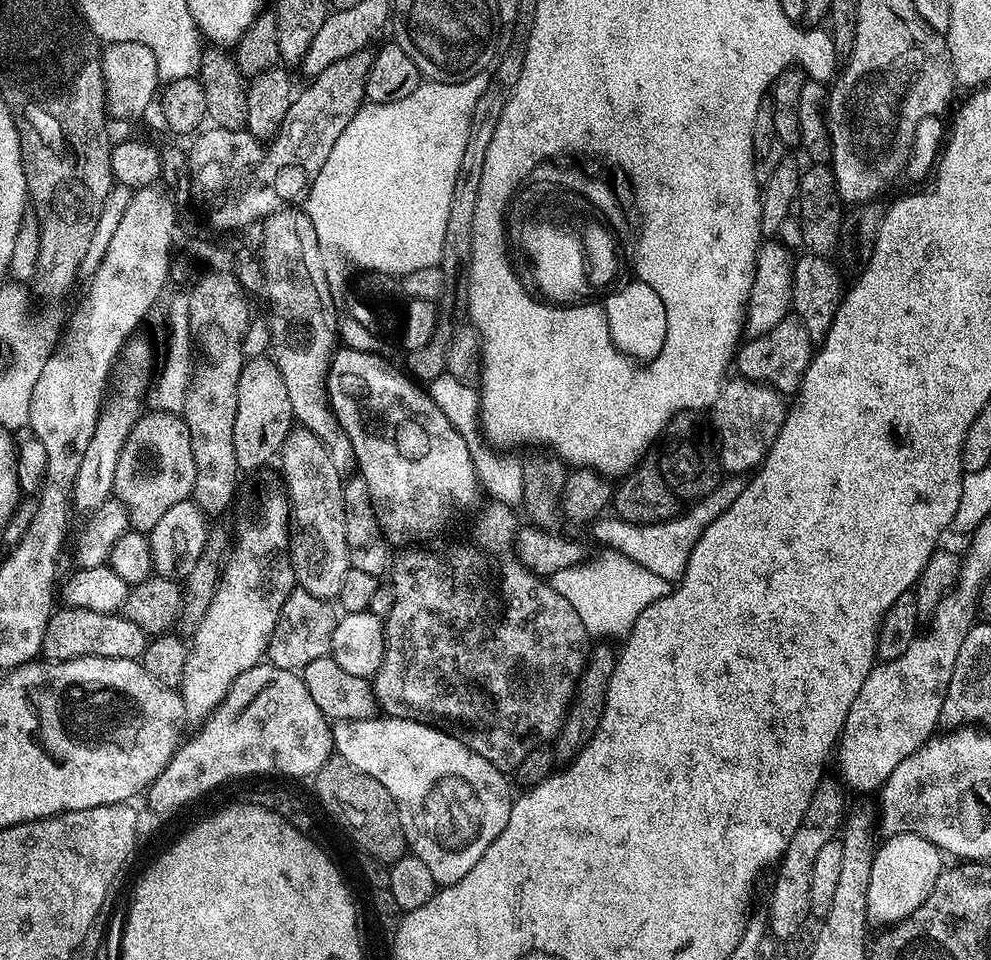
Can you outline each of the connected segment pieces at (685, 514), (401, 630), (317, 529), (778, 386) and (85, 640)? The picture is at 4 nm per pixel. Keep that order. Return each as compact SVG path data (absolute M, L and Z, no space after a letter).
M732 474L721 479L720 485L713 492L706 494L703 498L695 501L689 510L681 511L679 516L666 522L657 524L631 524L619 518L600 518L591 525L590 531L596 535L596 540L605 549L613 552L626 554L626 558L638 562L638 566L646 566L653 574L658 574L658 578L669 582L679 582L684 579L684 571L690 562L690 554L702 538L706 526L714 522L724 511L731 506L738 494L742 494L745 477L740 474Z
M488 502L480 512L476 525L472 528L472 541L469 544L456 544L445 552L435 552L428 546L404 546L400 552L390 560L390 583L394 590L394 610L384 620L384 657L380 668L371 681L373 692L379 711L386 716L397 716L403 720L417 720L423 724L430 724L448 732L458 738L470 750L482 754L486 762L490 762L498 771L505 774L515 773L517 766L523 762L534 747L536 735L540 735L544 742L555 741L560 735L564 719L568 716L568 708L576 694L576 687L580 683L580 676L588 665L590 653L590 637L586 626L582 626L582 618L574 611L574 606L552 588L545 577L536 576L521 560L516 558L516 524L517 509L511 504Z
M303 426L293 427L292 431L288 433L286 442L280 448L278 453L278 461L280 460L280 468L284 471L282 475L282 484L286 489L286 495L290 501L290 524L291 532L288 542L288 561L292 563L292 569L296 575L296 582L299 587L305 588L310 594L314 594L318 598L326 601L331 601L338 597L338 590L342 587L342 574L346 574L346 570L350 566L348 563L348 547L346 546L346 510L344 509L344 485L345 481L342 479L342 474L338 470L334 470L334 462L330 459L328 447L325 446L312 431Z
M790 314L782 322L778 322L774 330L766 330L766 334L745 339L734 357L734 368L747 380L757 380L760 384L775 388L781 394L795 394L813 355L814 342L806 326L802 326L802 322Z
M60 606L53 611L46 626L46 634L42 634L40 656L48 662L73 660L83 656L140 660L149 639L148 633L142 630L142 626L138 626L138 622L130 622L123 614Z

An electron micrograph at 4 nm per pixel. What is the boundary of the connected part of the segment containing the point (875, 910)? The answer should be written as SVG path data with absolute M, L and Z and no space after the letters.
M913 832L887 837L877 847L870 870L870 886L866 890L869 921L873 925L891 926L914 914L914 910L918 910L918 906L926 902L934 882L938 882L940 873L944 871L946 860L943 859L945 857L940 849Z

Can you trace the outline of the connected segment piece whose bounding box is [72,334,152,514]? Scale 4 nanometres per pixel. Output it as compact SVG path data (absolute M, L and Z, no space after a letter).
M140 334L133 335L120 350L110 380L109 392L105 395L100 408L99 420L95 423L94 434L90 438L89 445L86 446L86 453L82 456L78 474L75 476L72 504L75 509L77 507L84 512L83 514L94 512L111 497L118 454L130 430L142 415L140 404L151 372L152 344L148 340L143 340Z

